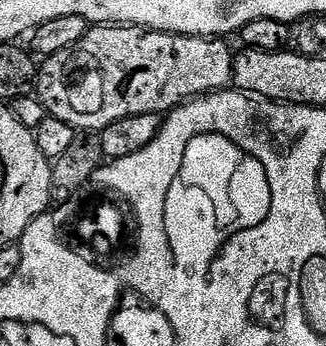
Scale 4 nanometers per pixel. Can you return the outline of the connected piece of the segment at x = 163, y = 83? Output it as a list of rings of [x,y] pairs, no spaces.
[[[103,25],[102,27],[88,28],[87,34],[73,47],[65,47],[65,51],[57,51],[57,55],[46,58],[37,69],[37,90],[39,89],[39,101],[44,105],[50,116],[69,123],[76,131],[101,131],[109,123],[117,123],[117,119],[125,119],[129,115],[149,115],[157,113],[166,115],[172,109],[179,108],[185,101],[201,97],[209,93],[218,93],[226,90],[233,81],[233,67],[235,66],[235,53],[227,46],[226,40],[218,37],[186,37],[180,33],[157,33],[144,31],[138,27],[120,27],[118,25]]]

